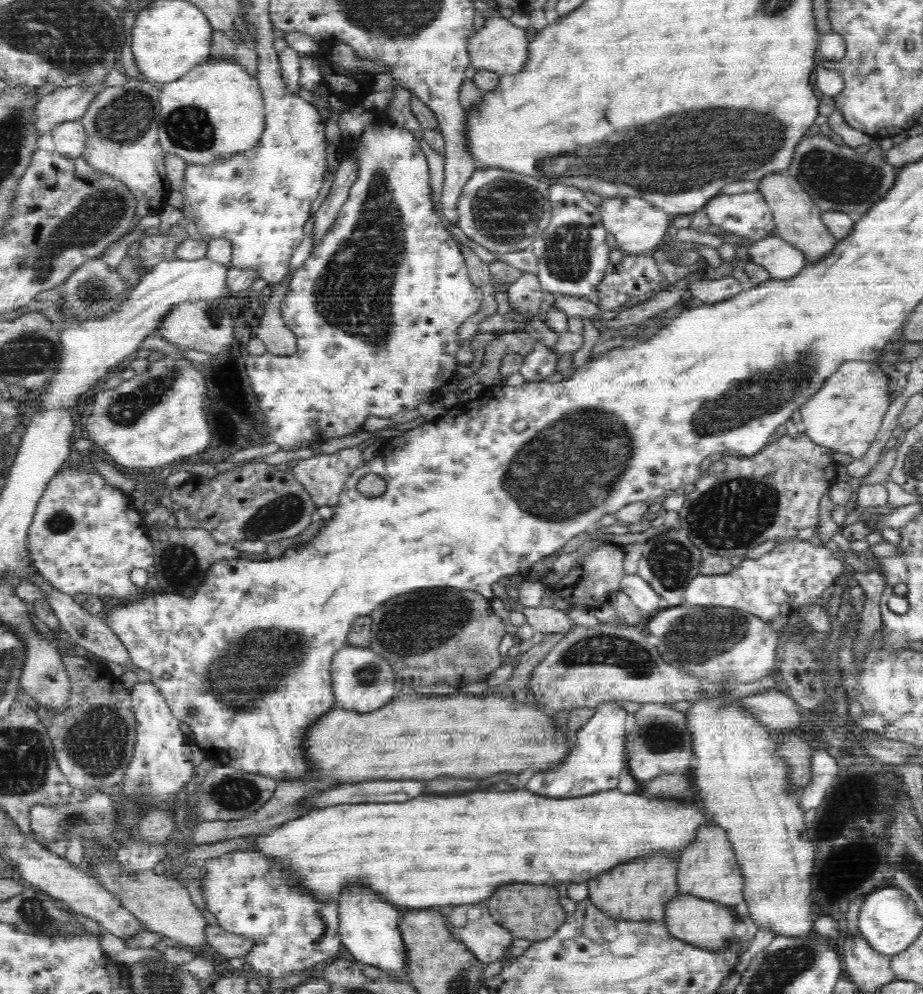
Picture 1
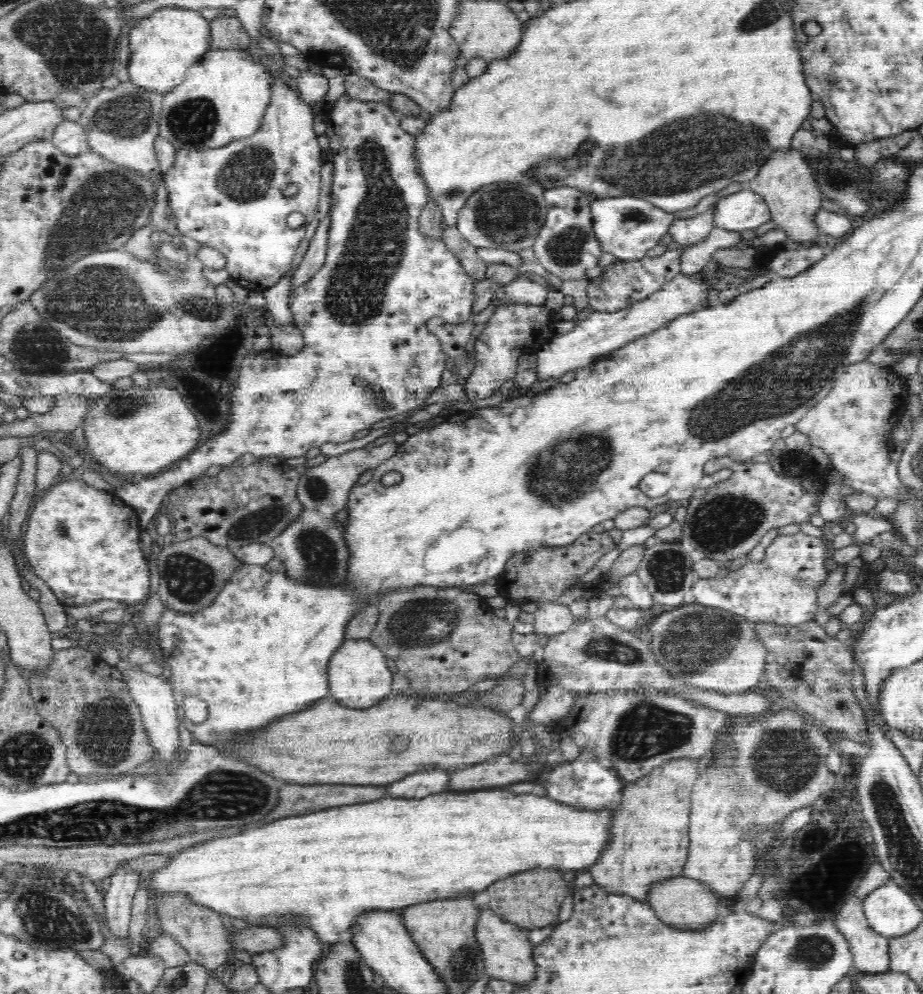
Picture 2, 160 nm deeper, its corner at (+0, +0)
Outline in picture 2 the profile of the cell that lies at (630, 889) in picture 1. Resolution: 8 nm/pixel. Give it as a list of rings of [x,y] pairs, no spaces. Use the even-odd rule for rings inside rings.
[[[668,762],[666,766],[660,766],[658,770],[653,770],[652,773],[640,780],[635,781],[634,783],[626,783],[624,790],[622,790],[622,797],[619,800],[617,812],[613,814],[613,824],[612,824],[612,840],[609,844],[605,846],[605,852],[602,853],[601,858],[598,858],[598,862],[590,867],[589,872],[592,875],[594,884],[598,885],[599,888],[602,888],[603,892],[616,893],[620,895],[626,895],[627,897],[634,897],[636,901],[648,902],[648,892],[652,890],[654,884],[657,884],[658,881],[666,881],[669,878],[674,878],[682,875],[683,865],[686,863],[688,855],[688,846],[690,840],[689,836],[686,834],[688,832],[688,816],[690,816],[690,802],[680,802],[684,798],[688,798],[692,794],[692,786],[698,778],[698,762]]]

